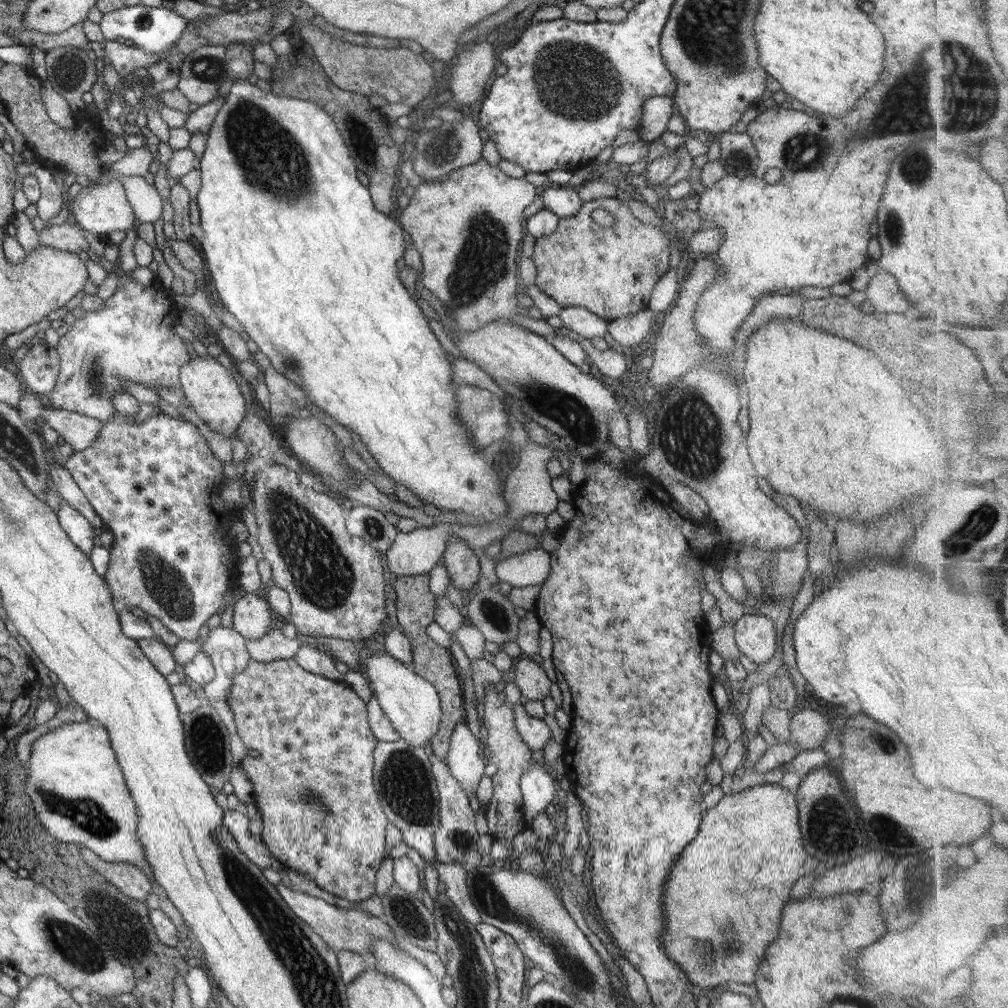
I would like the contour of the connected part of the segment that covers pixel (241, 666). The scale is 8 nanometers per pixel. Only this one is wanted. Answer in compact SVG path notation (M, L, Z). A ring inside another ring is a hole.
M221 625L209 630L207 638L201 642L200 651L210 658L214 668L211 682L203 686L205 700L225 700L232 685L232 678L245 670L250 656L247 642L233 628Z

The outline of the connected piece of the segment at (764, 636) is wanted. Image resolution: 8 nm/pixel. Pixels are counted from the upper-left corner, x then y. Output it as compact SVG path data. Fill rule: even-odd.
M742 615L734 622L736 647L756 664L767 662L775 650L773 621L765 615Z

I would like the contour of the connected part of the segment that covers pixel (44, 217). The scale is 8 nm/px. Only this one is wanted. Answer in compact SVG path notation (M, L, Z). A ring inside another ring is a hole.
M24 163L15 166L19 170L21 178L34 176L40 188L39 200L35 203L37 216L43 221L43 227L48 226L47 220L58 214L61 204L63 204L63 192L60 191L52 174L45 167L35 163Z

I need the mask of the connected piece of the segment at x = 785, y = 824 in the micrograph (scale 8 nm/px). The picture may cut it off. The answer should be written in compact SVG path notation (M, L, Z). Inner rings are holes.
M767 782L763 785L743 789L737 793L723 795L715 808L711 808L707 814L703 814L701 826L699 826L695 840L691 844L687 844L685 850L679 854L679 860L671 868L669 880L665 884L665 932L662 934L662 947L667 953L667 956L675 963L675 966L685 974L685 978L687 978L687 982L689 982L691 987L697 986L702 992L709 993L714 987L724 986L729 980L743 985L754 983L755 971L757 971L760 961L765 958L766 948L777 938L782 908L790 900L792 886L798 878L808 875L811 866L813 866L811 858L803 850L804 846L801 840L798 822L796 798L779 784ZM722 928L731 928L735 933L735 937L726 936L721 930ZM701 940L705 940L710 944L710 956L713 962L711 963L709 972L705 972L701 968L701 954L700 948L698 947L698 941Z

